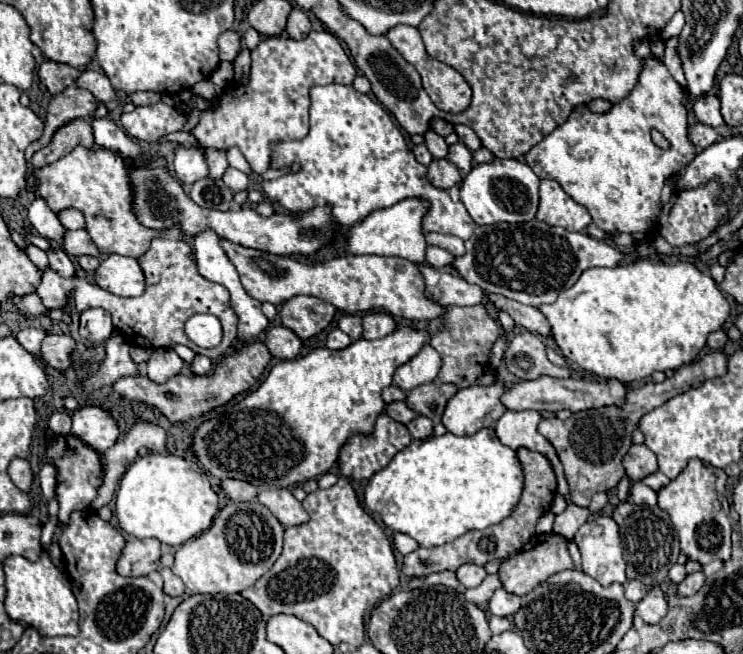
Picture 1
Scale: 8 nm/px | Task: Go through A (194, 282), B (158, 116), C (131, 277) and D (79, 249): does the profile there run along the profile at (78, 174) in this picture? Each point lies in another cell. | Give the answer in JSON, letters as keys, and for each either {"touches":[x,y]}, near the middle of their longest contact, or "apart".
{"A":{"touches":[150,244]},"B":"apart","C":{"touches":[122,255]},"D":{"touches":[93,242]}}

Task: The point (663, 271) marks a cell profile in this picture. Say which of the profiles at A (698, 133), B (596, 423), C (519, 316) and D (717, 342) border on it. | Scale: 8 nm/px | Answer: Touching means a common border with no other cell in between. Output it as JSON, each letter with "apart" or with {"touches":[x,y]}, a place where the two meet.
{"A":"apart","B":{"touches":[686,364]},"C":{"touches":[546,319]},"D":{"touches":[712,331]}}

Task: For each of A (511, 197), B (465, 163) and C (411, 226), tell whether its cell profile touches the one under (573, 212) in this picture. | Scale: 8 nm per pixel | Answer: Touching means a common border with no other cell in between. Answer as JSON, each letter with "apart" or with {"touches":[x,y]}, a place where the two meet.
{"A":{"touches":[538,198]},"B":"apart","C":"apart"}

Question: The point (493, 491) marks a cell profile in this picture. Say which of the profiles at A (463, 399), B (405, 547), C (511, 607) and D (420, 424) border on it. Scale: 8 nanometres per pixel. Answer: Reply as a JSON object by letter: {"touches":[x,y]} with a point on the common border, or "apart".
{"A":{"touches":[469,435]},"B":{"touches":[409,535]},"C":"apart","D":{"touches":[424,438]}}

